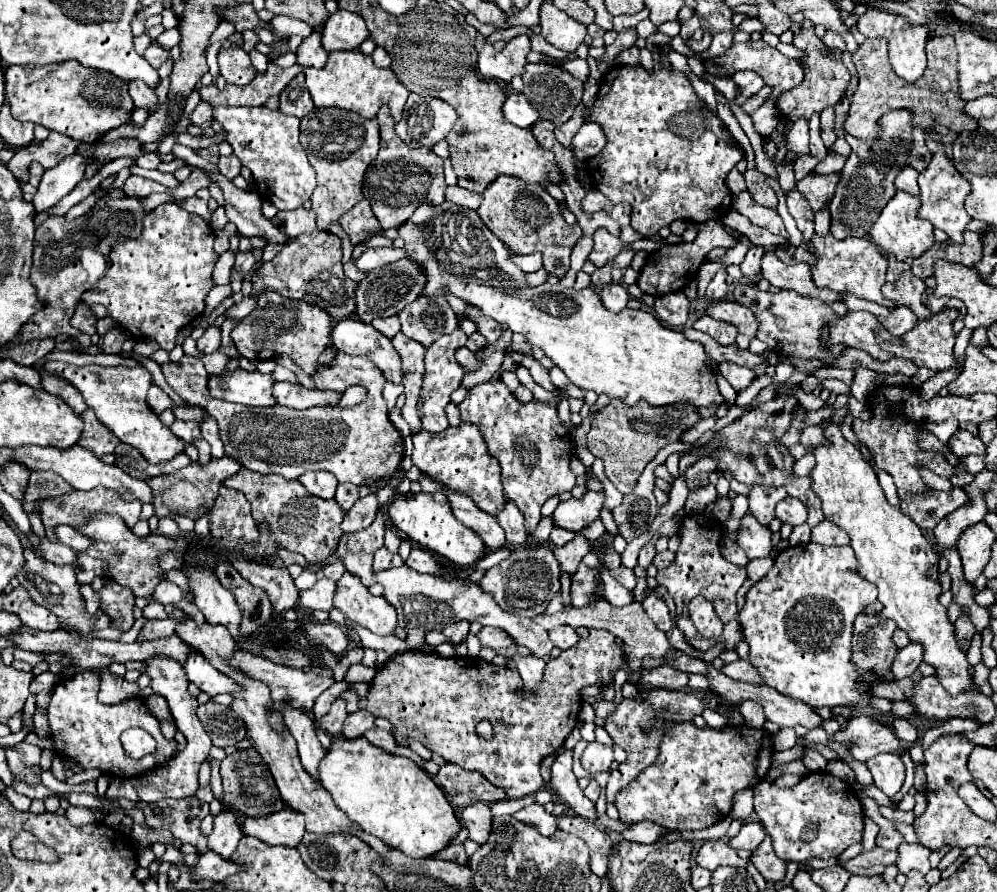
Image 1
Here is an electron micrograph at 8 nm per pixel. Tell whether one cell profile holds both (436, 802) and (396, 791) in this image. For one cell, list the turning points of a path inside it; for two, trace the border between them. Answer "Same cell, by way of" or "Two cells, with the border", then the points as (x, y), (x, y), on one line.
Same cell, by way of (416, 793)

